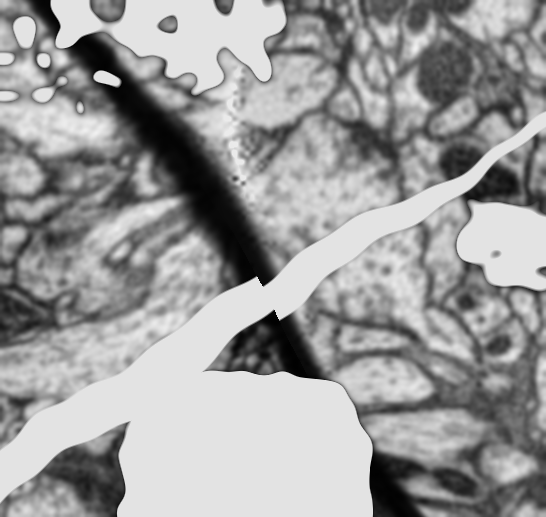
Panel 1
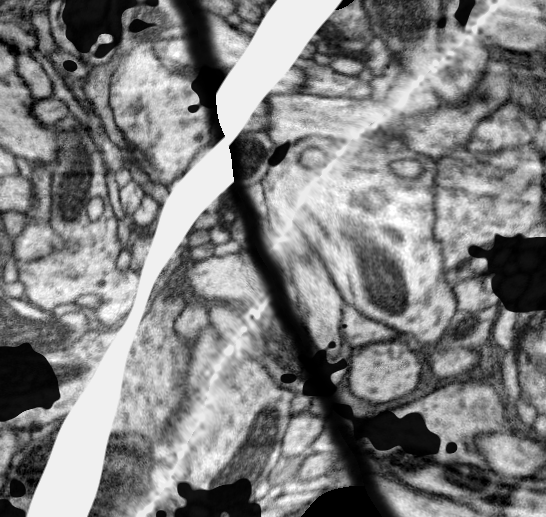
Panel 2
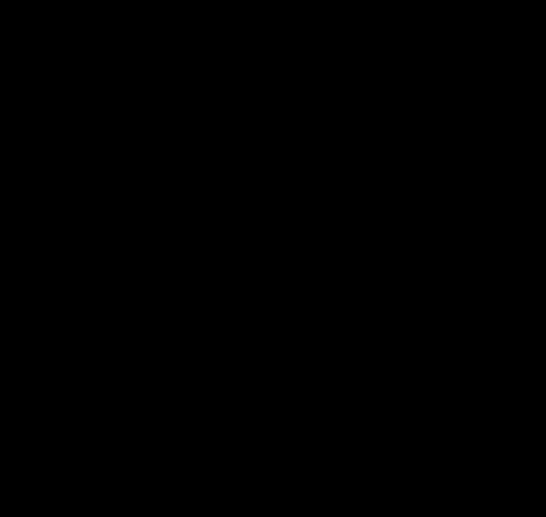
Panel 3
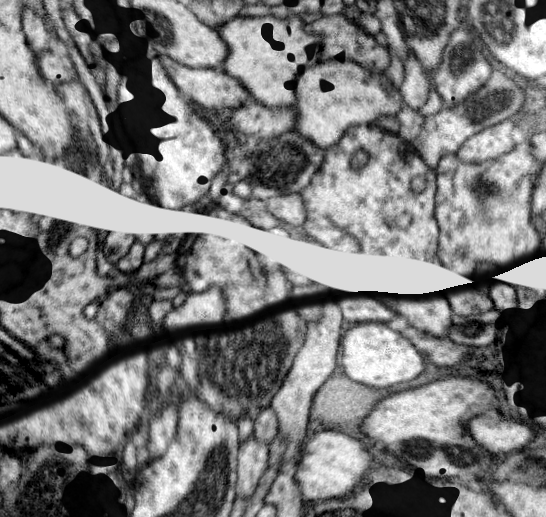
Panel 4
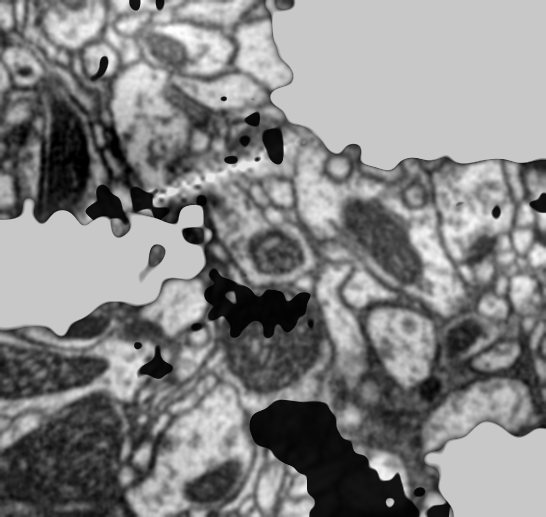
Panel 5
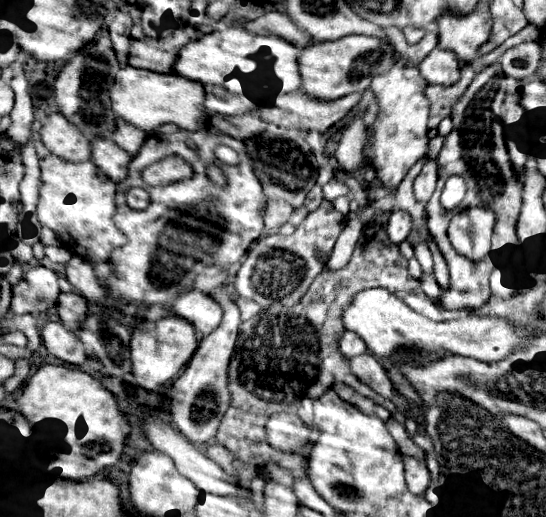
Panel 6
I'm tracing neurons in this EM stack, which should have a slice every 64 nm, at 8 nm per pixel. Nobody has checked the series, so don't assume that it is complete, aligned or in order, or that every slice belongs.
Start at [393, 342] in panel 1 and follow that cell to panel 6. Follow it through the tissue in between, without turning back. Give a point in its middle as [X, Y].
[196, 307]

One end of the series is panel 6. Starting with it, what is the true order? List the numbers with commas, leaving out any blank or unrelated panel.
6, 5, 2, 4, 1

